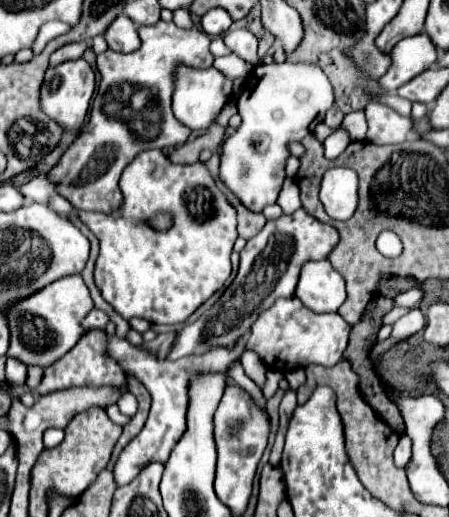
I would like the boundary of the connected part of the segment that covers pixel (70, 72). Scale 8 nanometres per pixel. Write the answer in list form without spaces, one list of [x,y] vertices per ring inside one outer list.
[[[83,58],[63,62],[45,72],[45,80],[41,86],[41,98],[39,98],[41,112],[47,114],[49,118],[53,118],[65,132],[79,134],[83,128],[83,122],[85,122],[85,114],[87,114],[93,90],[95,90],[95,74]]]

